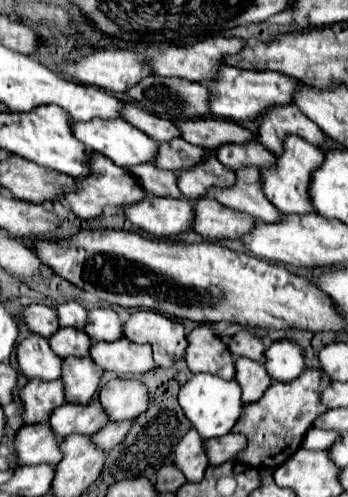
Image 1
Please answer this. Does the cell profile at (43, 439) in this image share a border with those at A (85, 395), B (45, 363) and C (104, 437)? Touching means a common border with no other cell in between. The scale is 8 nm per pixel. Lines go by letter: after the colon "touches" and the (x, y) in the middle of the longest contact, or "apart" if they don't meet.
A: apart
B: apart
C: apart

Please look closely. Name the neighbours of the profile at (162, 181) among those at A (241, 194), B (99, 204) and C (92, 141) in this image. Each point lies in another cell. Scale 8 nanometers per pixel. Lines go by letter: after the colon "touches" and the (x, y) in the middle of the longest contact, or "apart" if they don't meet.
A: apart
B: touches (139, 182)
C: touches (140, 164)

